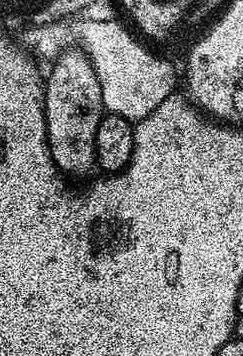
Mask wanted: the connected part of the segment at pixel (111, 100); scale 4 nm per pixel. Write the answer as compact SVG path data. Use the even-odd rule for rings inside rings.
M80 16L75 20L45 26L25 25L25 30L21 32L20 38L18 37L19 45L31 54L33 59L51 64L69 49L70 44L75 43L90 60L98 76L105 111L122 116L133 124L141 122L143 118L150 116L150 112L154 112L154 108L158 108L158 104L173 97L175 90L172 89L178 86L177 67L175 70L166 59L151 54L143 46L145 43L123 21L120 23L112 18L88 17L90 16ZM75 38L76 42L72 42Z

